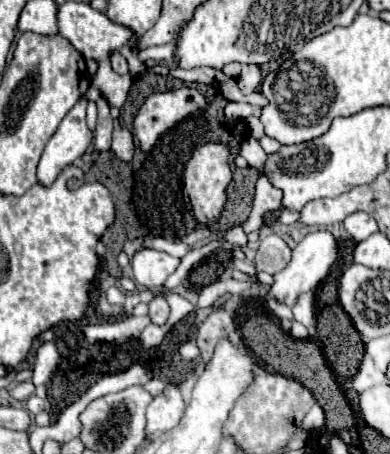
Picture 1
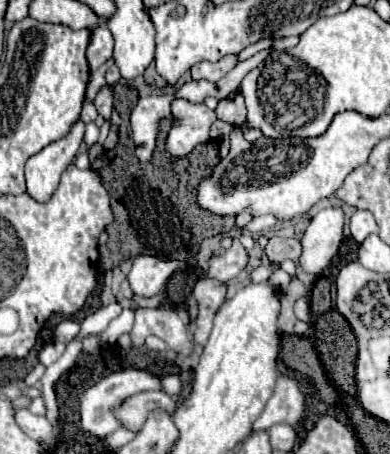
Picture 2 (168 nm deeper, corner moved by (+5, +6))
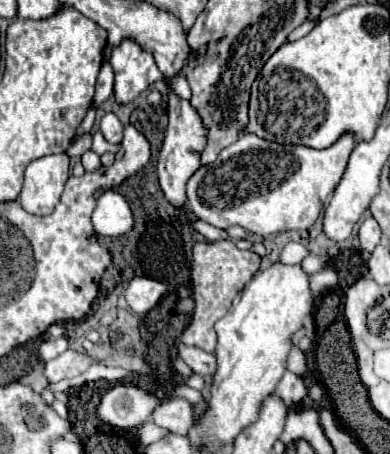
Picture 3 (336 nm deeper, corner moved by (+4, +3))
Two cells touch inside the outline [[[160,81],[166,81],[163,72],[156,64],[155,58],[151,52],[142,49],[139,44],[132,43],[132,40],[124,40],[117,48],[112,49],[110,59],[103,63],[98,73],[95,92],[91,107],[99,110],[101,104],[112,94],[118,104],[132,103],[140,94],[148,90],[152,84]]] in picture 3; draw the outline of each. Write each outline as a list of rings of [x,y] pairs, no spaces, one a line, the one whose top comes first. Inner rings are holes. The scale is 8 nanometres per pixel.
[[[132,40],[113,48],[108,63],[114,71],[113,95],[118,104],[132,103],[158,80],[166,81],[152,53]]]
[[[108,62],[103,63],[98,73],[91,107],[99,110],[101,104],[113,94],[114,71]]]

